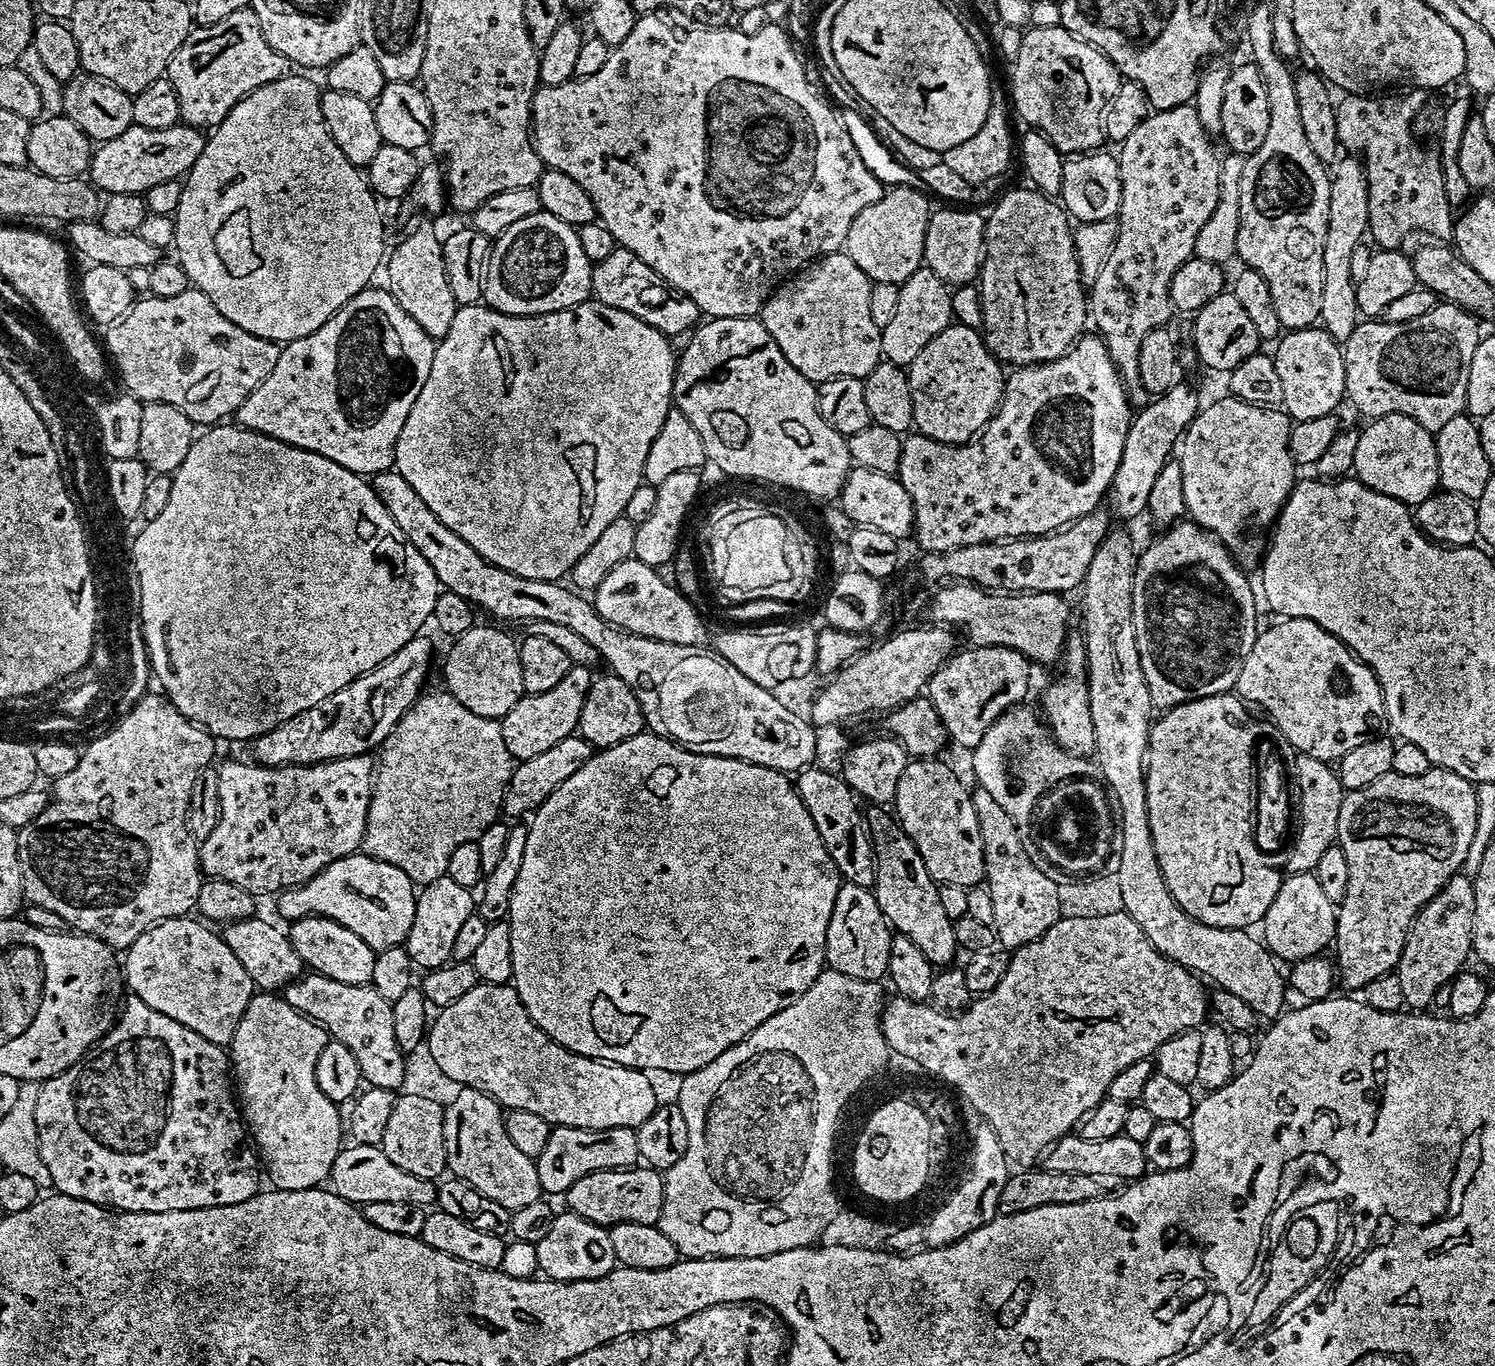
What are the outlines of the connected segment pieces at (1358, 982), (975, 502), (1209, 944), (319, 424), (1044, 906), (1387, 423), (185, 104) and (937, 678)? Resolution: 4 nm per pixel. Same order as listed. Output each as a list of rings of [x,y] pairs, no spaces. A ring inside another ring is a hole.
[[[1433,766],[1426,770],[1426,774],[1413,776],[1390,771],[1378,778],[1378,782],[1370,782],[1370,786],[1362,786],[1345,795],[1338,810],[1336,831],[1336,839],[1346,854],[1346,866],[1350,869],[1346,898],[1342,898],[1336,913],[1334,964],[1340,984],[1367,989],[1395,969],[1413,918],[1430,898],[1434,898],[1434,894],[1438,894],[1438,890],[1442,890],[1448,879],[1463,869],[1476,822],[1476,784],[1445,768]]]
[[[1081,335],[1080,339],[1068,351],[1058,358],[1045,360],[1039,364],[1025,364],[1017,367],[1016,372],[1009,371],[1004,382],[1004,396],[1000,399],[1000,407],[988,419],[988,425],[981,428],[978,435],[966,444],[943,444],[929,436],[908,434],[903,437],[901,446],[900,467],[898,479],[906,492],[910,494],[916,527],[914,540],[917,540],[928,554],[943,554],[954,548],[965,548],[967,544],[1006,540],[1014,536],[1031,536],[1042,532],[1050,532],[1054,528],[1062,528],[1073,520],[1082,518],[1088,512],[1099,507],[1103,500],[1104,491],[1107,493],[1112,484],[1114,474],[1118,470],[1118,462],[1122,458],[1122,450],[1126,442],[1128,427],[1132,425],[1134,415],[1133,405],[1128,398],[1128,390],[1124,387],[1124,379],[1112,361],[1110,350],[1099,335]]]
[[[1113,527],[1111,529],[1111,531],[1109,531],[1109,534],[1106,537],[1106,539],[1104,541],[1102,541],[1102,543],[1098,546],[1098,550],[1094,554],[1094,562],[1090,562],[1090,570],[1086,570],[1086,578],[1084,579],[1084,583],[1082,585],[1082,593],[1084,592],[1084,628],[1082,627],[1082,635],[1084,638],[1084,645],[1086,646],[1086,654],[1088,655],[1088,697],[1090,698],[1090,712],[1092,714],[1092,717],[1094,718],[1094,738],[1096,739],[1096,751],[1094,753],[1094,756],[1100,765],[1101,777],[1102,777],[1103,782],[1105,781],[1106,783],[1109,784],[1110,787],[1112,787],[1112,796],[1113,797],[1111,796],[1111,799],[1114,801],[1114,804],[1115,804],[1114,799],[1116,799],[1116,804],[1118,807],[1120,807],[1120,820],[1119,820],[1119,816],[1118,816],[1118,848],[1119,848],[1119,844],[1120,844],[1120,857],[1118,857],[1116,860],[1116,867],[1114,867],[1114,873],[1116,874],[1116,876],[1118,878],[1119,888],[1121,888],[1121,890],[1122,890],[1123,912],[1125,912],[1126,914],[1130,914],[1130,918],[1134,918],[1134,922],[1138,922],[1138,926],[1142,926],[1142,934],[1146,934],[1146,938],[1150,938],[1150,942],[1154,946],[1154,950],[1158,950],[1166,958],[1170,958],[1174,962],[1178,962],[1179,964],[1181,964],[1184,968],[1188,968],[1189,970],[1191,970],[1191,972],[1196,973],[1197,976],[1203,978],[1205,981],[1213,980],[1213,982],[1216,983],[1215,987],[1217,989],[1219,989],[1219,991],[1229,992],[1230,994],[1234,994],[1234,998],[1241,998],[1242,1002],[1246,1002],[1246,1004],[1249,1005],[1250,1008],[1256,1012],[1257,1017],[1260,1017],[1261,1019],[1266,1018],[1265,1021],[1271,1022],[1283,1013],[1283,1010],[1285,1009],[1285,1006],[1286,1006],[1286,1005],[1284,1005],[1284,998],[1286,996],[1285,992],[1288,992],[1288,986],[1286,983],[1285,975],[1283,973],[1282,973],[1282,975],[1280,974],[1280,970],[1276,966],[1277,961],[1274,959],[1272,953],[1267,949],[1267,947],[1257,937],[1255,939],[1252,936],[1253,933],[1250,933],[1247,929],[1219,928],[1218,926],[1210,926],[1206,922],[1202,922],[1201,920],[1195,920],[1194,917],[1192,917],[1190,914],[1186,914],[1186,910],[1182,910],[1182,906],[1178,906],[1178,902],[1174,898],[1174,894],[1170,894],[1170,890],[1166,886],[1166,878],[1162,874],[1162,866],[1158,862],[1158,854],[1154,850],[1154,838],[1152,837],[1152,830],[1150,828],[1150,814],[1148,813],[1148,782],[1146,779],[1146,757],[1148,755],[1148,734],[1149,734],[1149,732],[1152,731],[1152,725],[1154,723],[1154,716],[1151,716],[1151,714],[1153,715],[1154,709],[1152,706],[1152,699],[1150,698],[1150,690],[1146,686],[1146,678],[1142,674],[1142,662],[1138,658],[1138,642],[1134,638],[1134,622],[1132,621],[1132,587],[1134,586],[1134,570],[1136,569],[1136,558],[1137,558],[1137,553],[1135,551],[1132,552],[1132,536],[1131,536],[1131,534],[1128,533],[1127,530],[1124,528]]]
[[[369,286],[363,288],[350,302],[346,302],[335,312],[325,324],[318,326],[314,334],[306,334],[297,340],[289,340],[280,349],[278,362],[274,362],[274,370],[266,374],[266,378],[257,386],[252,393],[238,406],[234,414],[235,423],[241,428],[249,428],[251,432],[261,432],[265,438],[270,440],[280,440],[286,442],[289,448],[301,448],[314,456],[330,458],[332,464],[346,466],[348,472],[356,472],[359,476],[371,478],[377,472],[387,472],[396,462],[396,443],[402,434],[402,426],[406,423],[406,418],[410,414],[410,409],[414,406],[414,398],[422,394],[422,386],[426,386],[426,378],[430,374],[430,366],[434,366],[434,354],[436,353],[437,341],[433,340],[426,330],[414,320],[414,318],[405,315],[402,306],[392,297],[387,287]],[[376,316],[392,316],[388,320],[388,325],[384,329],[379,328],[380,320]]]
[[[977,787],[972,792],[974,810],[978,814],[978,826],[982,830],[982,840],[984,842],[984,880],[990,894],[990,899],[994,904],[994,920],[992,927],[996,929],[996,939],[999,947],[1005,950],[1015,950],[1034,942],[1040,936],[1054,926],[1054,922],[1060,919],[1059,908],[1059,883],[1052,881],[1038,865],[1032,861],[1032,856],[1028,853],[1028,848],[1024,845],[1024,840],[1020,837],[1021,829],[1017,827],[1010,814],[1003,809],[999,799],[995,800],[987,787]]]
[[[1387,412],[1385,416],[1369,419],[1367,423],[1360,428],[1358,450],[1354,450],[1352,466],[1355,479],[1409,506],[1430,498],[1430,494],[1440,488],[1433,433],[1427,432],[1415,416],[1397,412]]]
[[[249,6],[213,24],[193,27],[186,42],[174,50],[166,78],[178,93],[181,121],[191,128],[212,130],[232,113],[239,100],[262,86],[285,79],[287,68],[289,60],[266,42],[262,22]]]
[[[1003,644],[968,646],[965,652],[957,651],[926,681],[926,695],[942,718],[948,731],[948,740],[972,750],[978,746],[990,725],[999,721],[1009,709],[1025,699],[1028,692],[1028,667],[1030,661],[1017,648]]]

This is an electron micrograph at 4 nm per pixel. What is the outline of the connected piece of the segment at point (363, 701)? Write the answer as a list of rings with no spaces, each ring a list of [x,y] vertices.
[[[415,636],[374,671],[362,674],[354,682],[342,686],[342,690],[322,698],[322,702],[257,736],[250,744],[251,759],[267,768],[278,768],[281,764],[321,764],[338,758],[367,756],[381,747],[405,710],[425,689],[434,648],[426,636]]]

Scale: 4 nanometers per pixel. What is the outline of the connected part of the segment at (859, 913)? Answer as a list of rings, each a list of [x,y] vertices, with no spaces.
[[[841,883],[838,898],[834,898],[830,926],[826,930],[824,955],[827,967],[834,972],[850,974],[850,978],[883,981],[890,962],[893,935],[888,919],[878,906],[875,891],[863,883]]]

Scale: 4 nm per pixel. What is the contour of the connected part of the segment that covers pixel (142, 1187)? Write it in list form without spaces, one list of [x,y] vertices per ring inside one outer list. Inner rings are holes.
[[[129,995],[127,999],[124,1013],[105,1036],[103,1033],[99,1037],[91,1054],[85,1055],[77,1064],[71,1064],[65,1072],[51,1076],[40,1084],[38,1102],[34,1106],[34,1122],[38,1126],[38,1150],[52,1179],[51,1187],[61,1196],[103,1204],[105,1208],[117,1212],[206,1210],[214,1206],[234,1206],[254,1198],[262,1188],[262,1164],[245,1125],[237,1093],[236,1096],[232,1093],[234,1072],[230,1067],[229,1053],[221,1045],[202,1038],[202,1034],[182,1026],[182,1022],[174,1022],[174,1018],[146,1006],[142,998]]]

